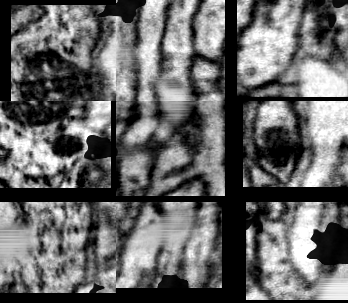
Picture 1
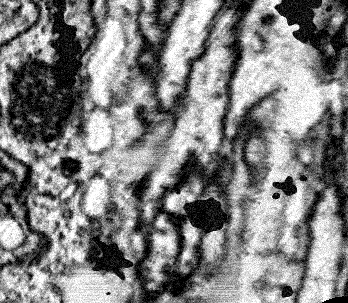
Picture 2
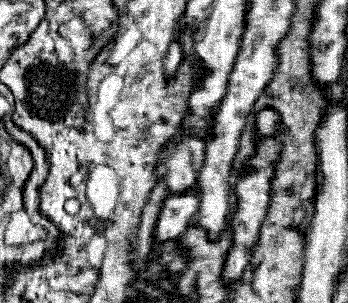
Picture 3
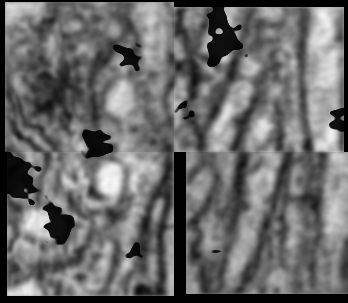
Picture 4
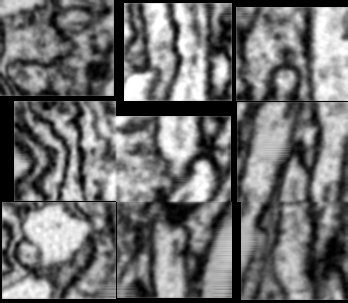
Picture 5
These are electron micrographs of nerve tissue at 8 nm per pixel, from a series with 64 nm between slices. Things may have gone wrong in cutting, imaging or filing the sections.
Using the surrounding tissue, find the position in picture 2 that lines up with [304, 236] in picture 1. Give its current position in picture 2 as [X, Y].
[288, 236]

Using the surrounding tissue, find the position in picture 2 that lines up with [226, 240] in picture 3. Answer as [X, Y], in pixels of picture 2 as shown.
[223, 253]

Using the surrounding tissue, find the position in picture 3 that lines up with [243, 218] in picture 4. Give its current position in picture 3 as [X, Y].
[236, 223]

